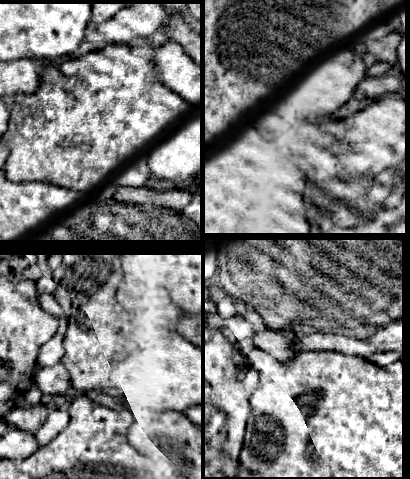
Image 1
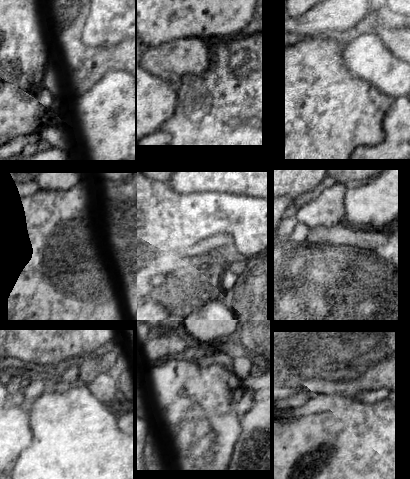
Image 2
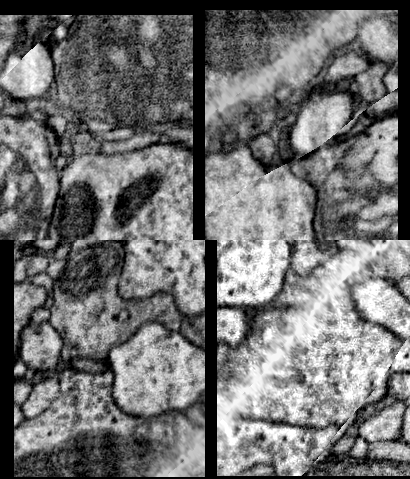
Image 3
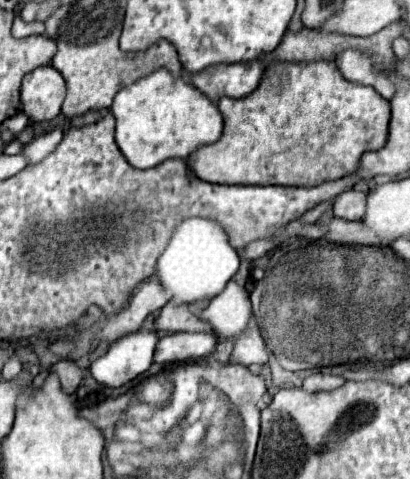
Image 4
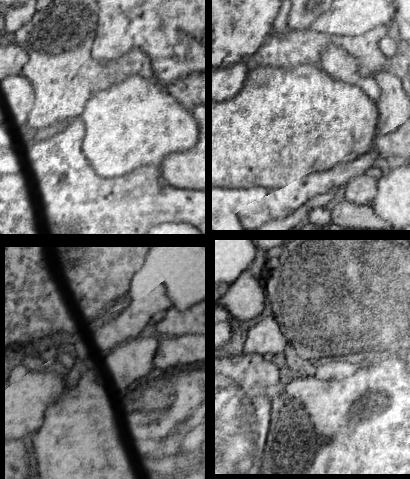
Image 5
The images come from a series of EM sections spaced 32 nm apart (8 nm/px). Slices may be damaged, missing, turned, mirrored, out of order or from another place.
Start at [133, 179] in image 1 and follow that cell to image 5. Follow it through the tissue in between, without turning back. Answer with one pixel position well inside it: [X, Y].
[362, 191]

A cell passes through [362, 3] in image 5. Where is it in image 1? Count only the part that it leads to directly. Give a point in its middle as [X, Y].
[142, 20]

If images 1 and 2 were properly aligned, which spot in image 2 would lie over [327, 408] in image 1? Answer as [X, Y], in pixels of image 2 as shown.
[331, 467]

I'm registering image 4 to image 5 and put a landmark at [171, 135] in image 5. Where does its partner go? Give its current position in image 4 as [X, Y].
[198, 128]

